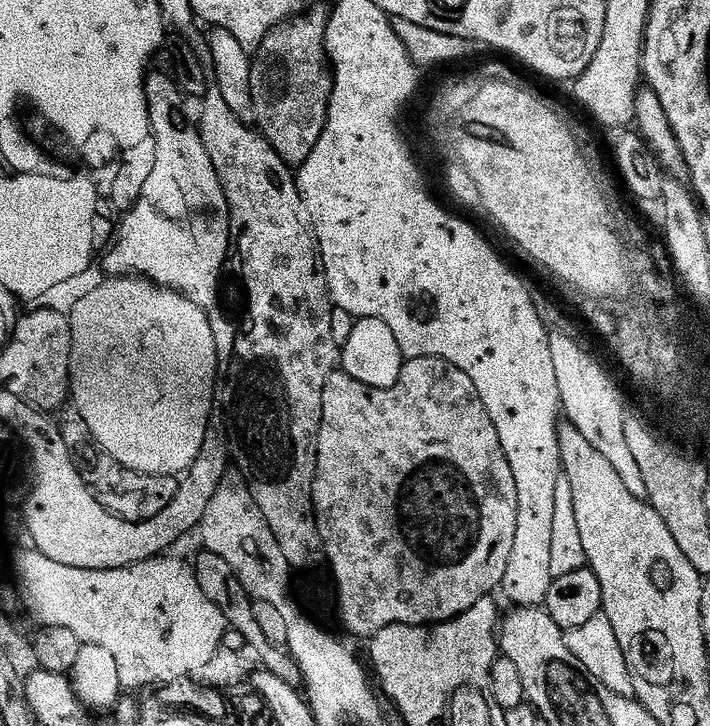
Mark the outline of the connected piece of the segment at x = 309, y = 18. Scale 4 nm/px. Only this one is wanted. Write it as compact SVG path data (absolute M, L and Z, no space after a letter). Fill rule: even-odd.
M310 8L289 16L279 24L274 24L256 45L250 60L248 85L255 127L289 166L299 166L303 163L311 148L318 142L328 117L328 100L332 97L332 73L324 51L326 15L324 16L320 8Z

